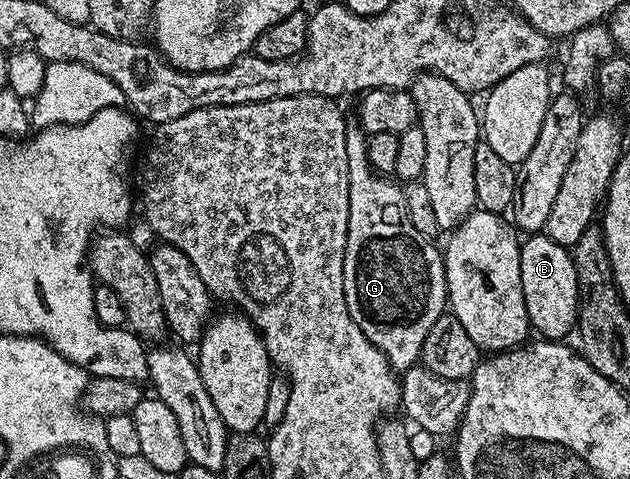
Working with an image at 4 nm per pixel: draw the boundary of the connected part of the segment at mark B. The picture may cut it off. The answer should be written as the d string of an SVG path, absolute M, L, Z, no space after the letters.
M532 233L525 239L528 240L520 243L520 276L531 330L548 341L567 340L567 335L573 334L576 326L580 305L576 266L569 248L558 245L544 233Z

